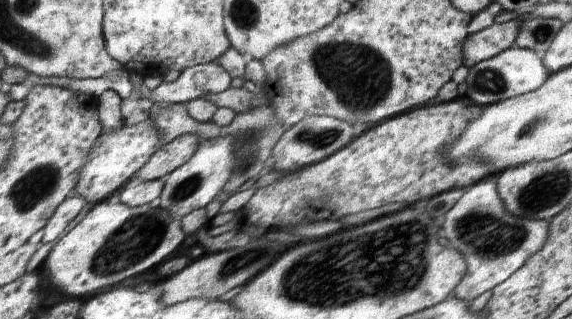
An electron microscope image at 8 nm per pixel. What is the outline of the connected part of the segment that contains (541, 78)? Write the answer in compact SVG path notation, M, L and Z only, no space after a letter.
M513 45L506 51L485 59L469 69L465 79L467 91L464 96L480 107L492 105L538 89L540 85L544 85L549 75L550 71L535 51Z

